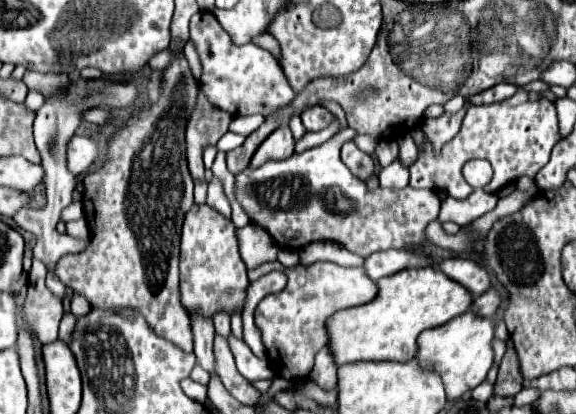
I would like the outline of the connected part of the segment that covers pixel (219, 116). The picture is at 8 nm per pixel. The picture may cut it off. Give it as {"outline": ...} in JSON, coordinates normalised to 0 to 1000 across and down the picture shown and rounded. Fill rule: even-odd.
{"outline":[[[345,225],[342,258],[328,283],[321,336],[325,336],[325,389],[328,413],[339,437],[339,495],[356,490],[359,476],[359,437],[352,408],[352,355],[373,350],[391,321],[401,297],[405,278],[373,263],[352,225]]]}

